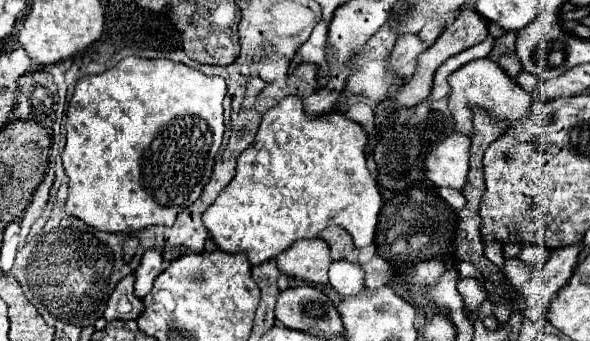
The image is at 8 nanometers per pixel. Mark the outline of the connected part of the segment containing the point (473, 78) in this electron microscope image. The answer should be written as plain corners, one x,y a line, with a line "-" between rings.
480,58
480,60
472,60
464,66
460,66
458,70
454,70
448,76
448,84
452,88
450,92
450,110
454,116
454,130
470,136
472,132
472,110
470,106
482,106
488,112
492,112
494,116
498,116
500,120
508,120
508,122
516,122
524,116
530,114
530,106
532,106
532,96
528,92
524,92
518,84
514,84
504,72
502,68
492,62
490,58

